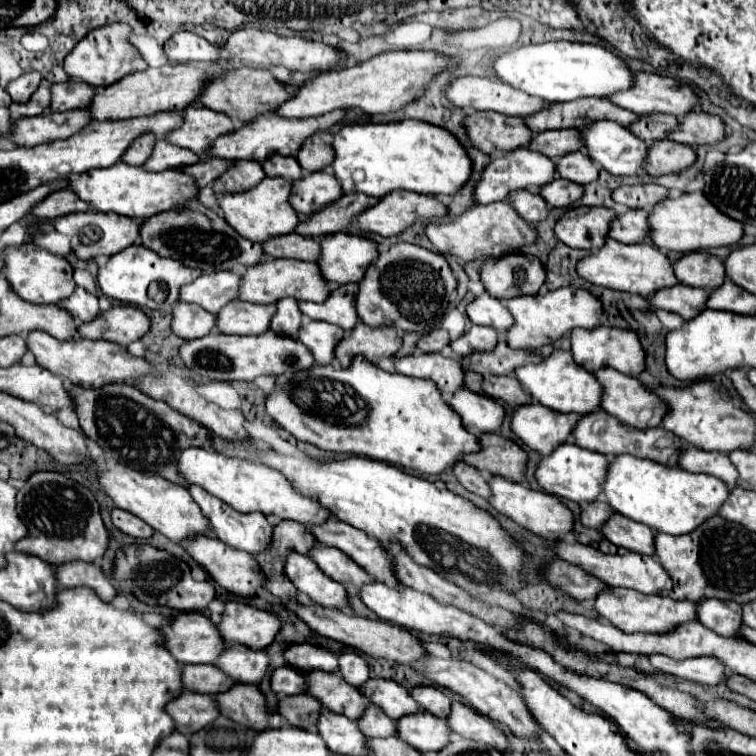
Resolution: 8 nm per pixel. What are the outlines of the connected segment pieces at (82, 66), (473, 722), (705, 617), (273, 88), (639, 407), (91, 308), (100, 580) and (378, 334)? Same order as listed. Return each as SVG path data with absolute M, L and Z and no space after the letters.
M111 23L111 25L103 25L103 27L89 31L75 45L75 49L67 55L67 59L65 59L67 75L79 77L95 87L105 87L105 85L117 83L121 77L125 77L129 73L147 69L147 63L141 57L141 53L137 51L137 47L129 43L131 33L133 33L133 29L127 23Z
M461 701L451 703L451 711L447 715L447 725L449 725L451 733L455 733L455 735L493 745L501 753L507 751L507 739L505 739L503 731L497 729L485 715L477 713L475 709L471 709L469 705L465 705Z
M707 599L699 603L699 621L719 633L721 637L735 637L735 639L743 639L741 635L741 627L743 627L743 619L741 619L741 605L735 601L721 601L721 599Z
M235 69L235 71L225 73L223 77L211 79L199 99L203 101L205 107L225 113L231 119L239 119L245 125L251 125L255 121L255 117L275 111L281 103L285 103L285 99L291 99L291 97L293 97L291 89L287 89L283 83L279 83L273 77L273 73L255 71L255 69Z
M609 367L599 369L595 373L595 377L605 387L605 395L603 395L601 407L607 413L611 413L613 417L617 417L625 425L631 425L631 427L637 427L637 429L659 427L661 421L663 421L663 417L669 413L669 405L657 393L653 393L649 387L645 387L645 383L641 383L637 377L623 375L623 373L619 373L615 369L609 369Z
M77 287L75 293L61 301L61 307L65 307L73 317L75 317L75 325L79 327L81 323L87 323L87 321L93 321L93 317L97 317L101 313L99 309L99 299L91 293L87 293L85 289Z
M69 561L65 565L53 567L53 571L55 571L55 579L59 581L59 587L79 587L79 585L89 587L105 603L109 603L115 597L115 587L111 579L105 577L95 563Z
M359 321L341 345L337 345L335 357L341 367L349 367L355 355L365 355L371 363L377 363L383 357L395 357L401 345L401 333L395 327L369 327Z

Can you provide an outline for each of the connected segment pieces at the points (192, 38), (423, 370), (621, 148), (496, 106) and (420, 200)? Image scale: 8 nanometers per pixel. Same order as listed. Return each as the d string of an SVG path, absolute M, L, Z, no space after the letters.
M179 31L175 33L169 41L165 41L163 51L167 55L167 59L173 65L179 63L189 63L189 61L203 61L203 63L211 63L221 59L219 57L219 47L209 43L207 39L191 33L191 31Z
M419 353L401 359L395 357L393 363L403 375L435 381L443 391L445 399L453 397L453 393L465 387L465 369L459 359L443 357L441 353Z
M597 121L597 125L589 125L581 133L589 157L603 169L619 177L641 173L649 147L629 129L615 121Z
M457 77L449 83L449 87L445 89L445 97L465 109L465 111L497 111L503 115L517 115L517 117L529 117L535 115L537 111L545 109L545 105L549 105L549 101L541 101L539 97L531 97L519 89L513 89L507 83L495 81L495 79L483 79L483 77Z
M393 191L381 199L375 207L359 213L357 223L361 229L391 237L403 233L417 219L439 219L447 215L447 205L431 195L411 193L411 191Z

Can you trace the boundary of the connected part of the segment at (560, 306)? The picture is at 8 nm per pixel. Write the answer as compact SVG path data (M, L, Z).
M575 287L513 297L505 305L509 307L515 319L513 329L509 329L509 333L505 335L507 345L513 349L541 349L543 345L549 345L561 339L565 333L571 333L575 327L593 329L601 325L601 319L603 319L601 301L597 301L597 297L591 295L587 289L575 289Z

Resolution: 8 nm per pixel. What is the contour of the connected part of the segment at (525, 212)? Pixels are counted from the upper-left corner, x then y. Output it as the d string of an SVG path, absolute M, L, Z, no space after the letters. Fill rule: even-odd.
M527 189L513 193L513 207L525 221L529 221L533 225L545 221L549 215L547 201L539 193L531 193Z

